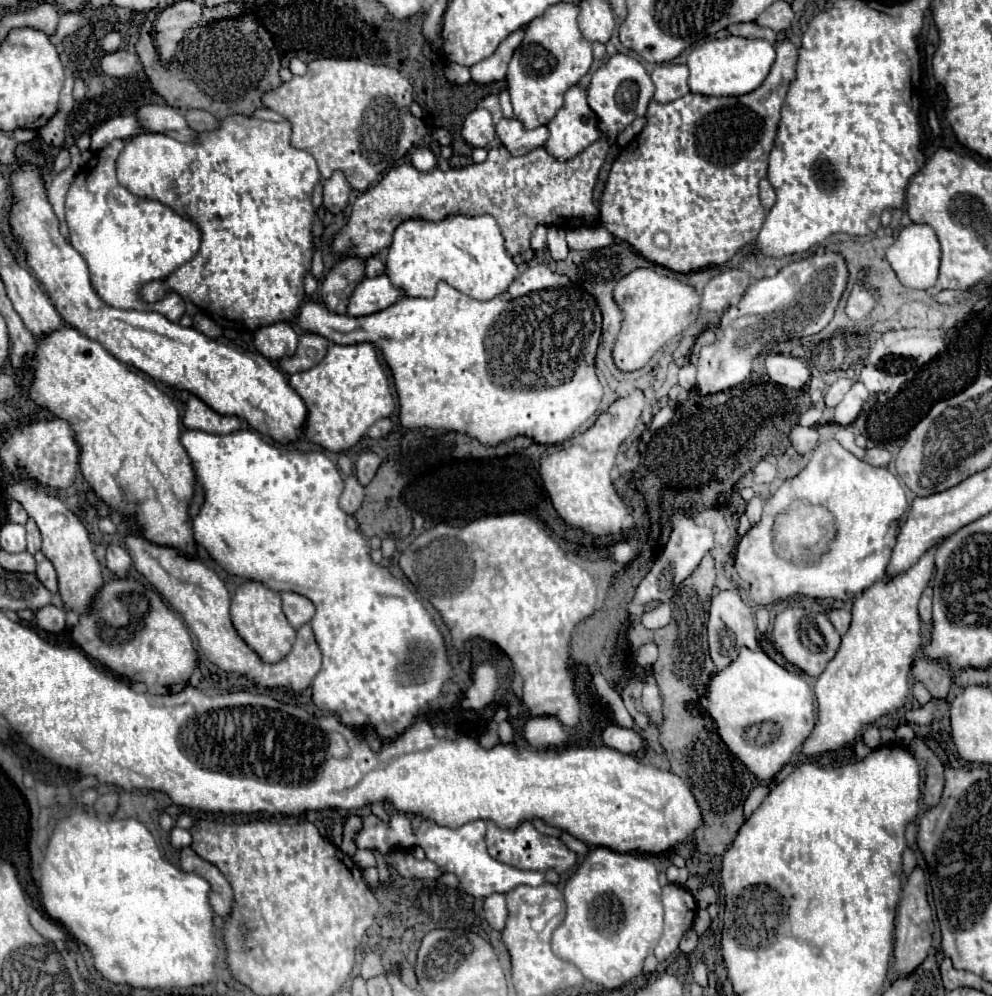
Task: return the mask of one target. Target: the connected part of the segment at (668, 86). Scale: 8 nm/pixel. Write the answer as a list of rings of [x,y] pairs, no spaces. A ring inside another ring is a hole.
[[[678,64],[656,66],[652,72],[652,82],[656,86],[654,100],[660,104],[666,104],[666,102],[672,102],[680,96],[686,96],[690,92],[686,78],[688,78],[686,66],[678,66]]]

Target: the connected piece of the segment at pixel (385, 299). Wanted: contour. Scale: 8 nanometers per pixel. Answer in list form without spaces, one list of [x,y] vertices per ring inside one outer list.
[[[386,274],[378,278],[362,278],[348,298],[346,314],[352,318],[368,316],[392,306],[398,298],[402,298],[402,292],[388,282]]]

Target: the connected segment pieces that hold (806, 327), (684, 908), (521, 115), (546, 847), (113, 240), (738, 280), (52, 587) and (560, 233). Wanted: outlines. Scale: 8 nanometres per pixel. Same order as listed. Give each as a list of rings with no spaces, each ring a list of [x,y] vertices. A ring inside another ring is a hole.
[[[826,252],[822,256],[808,256],[796,264],[790,264],[774,278],[754,282],[738,306],[724,312],[720,326],[716,328],[716,342],[700,350],[696,380],[698,392],[708,396],[746,382],[752,360],[760,354],[758,346],[766,342],[784,342],[820,332],[834,316],[838,300],[846,288],[846,280],[848,270],[844,258],[840,254]],[[740,316],[750,316],[750,320],[738,320]]]
[[[668,884],[662,888],[662,904],[666,912],[664,934],[654,950],[658,962],[666,960],[672,952],[678,950],[680,938],[692,928],[696,916],[696,902],[692,894],[676,884]]]
[[[558,2],[558,6],[550,6],[542,18],[530,22],[522,44],[510,60],[506,78],[510,102],[514,118],[520,120],[526,130],[548,124],[564,104],[564,92],[576,86],[592,66],[592,44],[582,36],[576,24],[578,12],[580,6],[574,2]]]
[[[486,822],[486,824],[488,824],[486,846],[490,850],[490,856],[498,858],[498,862],[506,862],[520,870],[536,870],[536,872],[546,872],[546,870],[554,868],[558,874],[570,870],[576,864],[576,854],[572,850],[568,850],[560,838],[544,836],[528,822],[522,822],[520,828],[516,828],[516,830],[500,830],[492,822]]]
[[[114,140],[104,150],[94,152],[90,162],[80,168],[74,182],[70,184],[70,190],[66,194],[66,224],[70,230],[70,242],[86,260],[88,268],[90,268],[90,276],[92,276],[92,286],[106,304],[110,304],[114,308],[124,308],[124,310],[128,310],[128,308],[154,310],[154,312],[160,312],[162,316],[170,318],[170,322],[178,322],[184,314],[184,300],[178,294],[170,292],[170,294],[166,294],[166,298],[162,298],[154,304],[146,304],[140,300],[140,288],[152,280],[168,278],[178,266],[192,260],[200,248],[200,232],[192,220],[182,218],[180,214],[176,214],[174,210],[170,210],[168,206],[164,206],[156,200],[146,200],[146,198],[134,196],[132,192],[128,192],[126,188],[122,188],[118,184],[114,164],[116,164],[116,158],[122,152],[122,148],[124,148],[124,140]]]
[[[728,270],[706,282],[700,298],[700,308],[706,312],[724,312],[728,306],[736,304],[744,290],[748,288],[748,274],[740,270]]]
[[[42,560],[40,564],[38,564],[38,568],[36,568],[36,576],[40,578],[40,582],[52,592],[52,594],[56,594],[58,592],[58,580],[56,580],[56,570],[54,570],[54,566],[52,566],[52,562],[50,560]]]
[[[550,226],[548,228],[548,250],[550,250],[550,256],[552,260],[564,260],[568,256],[568,246],[566,246],[566,240],[564,240],[564,230],[562,228],[556,228],[556,226]]]

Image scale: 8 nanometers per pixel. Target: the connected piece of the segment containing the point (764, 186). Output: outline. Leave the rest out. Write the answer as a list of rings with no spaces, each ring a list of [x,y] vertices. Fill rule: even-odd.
[[[766,178],[760,182],[760,200],[762,200],[762,206],[766,210],[770,210],[776,202],[776,192],[774,192],[774,188],[770,186],[770,182]]]

